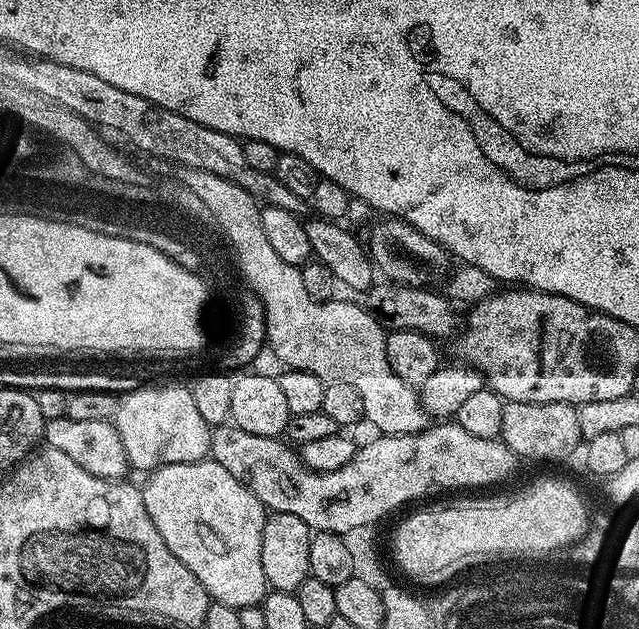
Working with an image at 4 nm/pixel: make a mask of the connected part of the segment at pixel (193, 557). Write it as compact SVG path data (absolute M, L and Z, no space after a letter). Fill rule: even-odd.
M212 458L155 468L144 479L141 497L147 514L151 514L151 522L155 522L155 530L163 534L167 550L171 550L171 554L175 554L175 558L179 558L179 562L183 562L183 566L187 566L187 570L199 578L210 601L236 609L260 605L267 595L261 557L261 531L267 509L259 502L259 498L255 498L253 491L231 478L231 474L227 474L227 470L223 470L223 466L219 466Z

